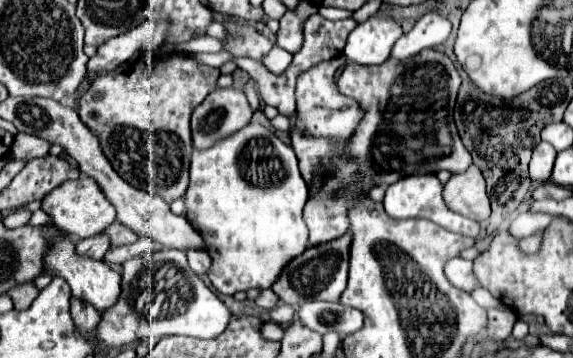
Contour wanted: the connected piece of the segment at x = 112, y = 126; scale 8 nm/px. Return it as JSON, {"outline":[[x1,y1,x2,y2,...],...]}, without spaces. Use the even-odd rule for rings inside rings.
{"outline":[[145,52,125,74,101,74,91,82,91,88,79,102,79,116,101,138,101,150,115,168,115,172,135,188,151,194,161,194,167,202,183,198,189,186,189,160,193,152,191,138,191,114,205,100,209,92,217,88,219,70,209,68,185,54,161,56,157,52]]}

